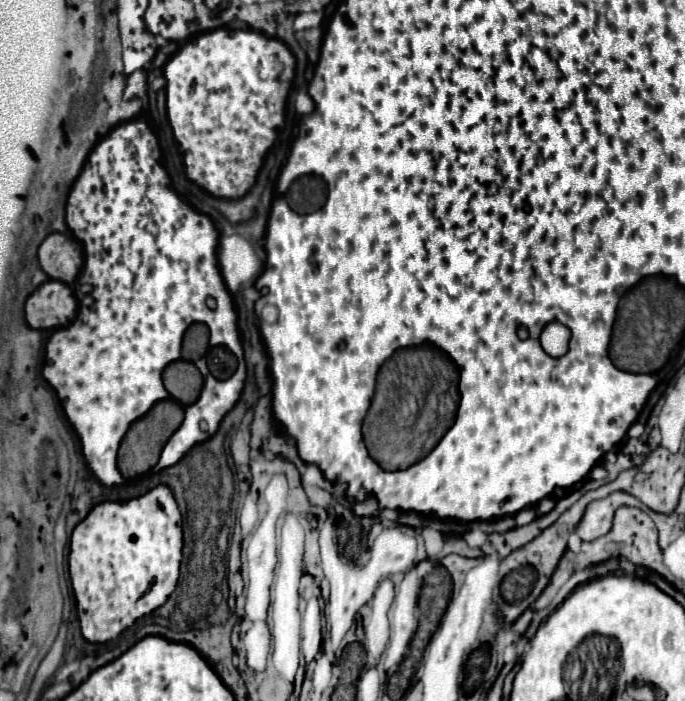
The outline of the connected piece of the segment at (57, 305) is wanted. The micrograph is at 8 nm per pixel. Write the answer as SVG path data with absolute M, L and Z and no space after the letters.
M48 280L26 300L26 322L34 330L62 328L74 320L76 298L68 284Z

